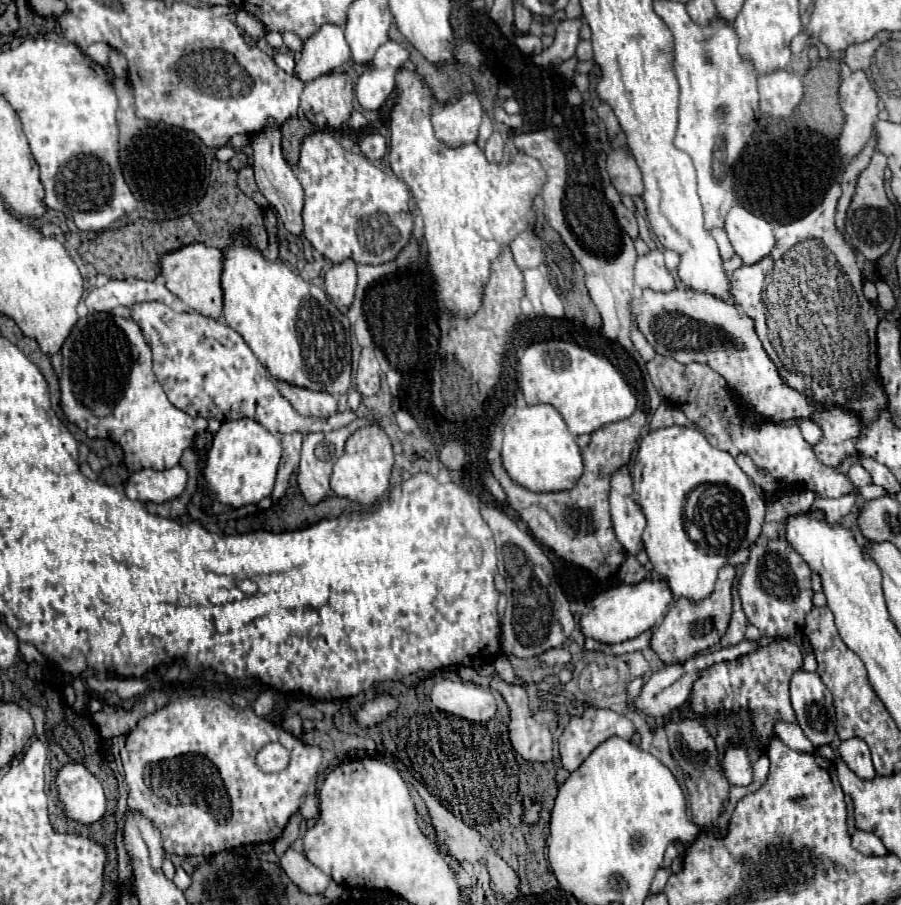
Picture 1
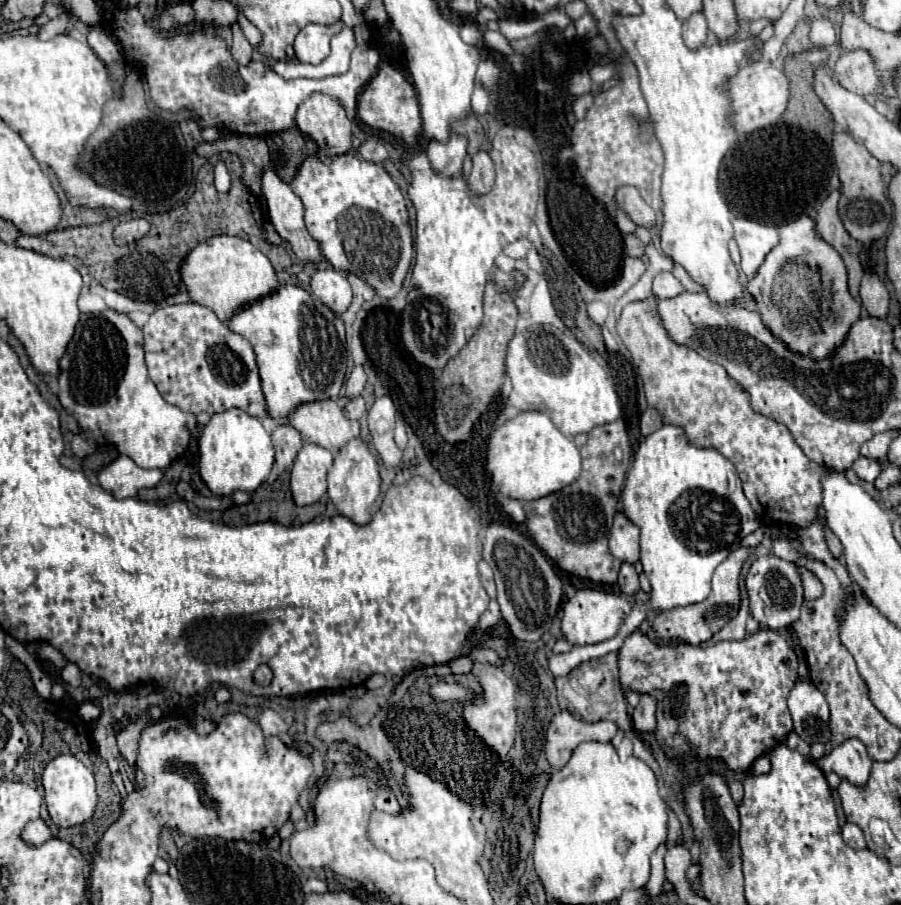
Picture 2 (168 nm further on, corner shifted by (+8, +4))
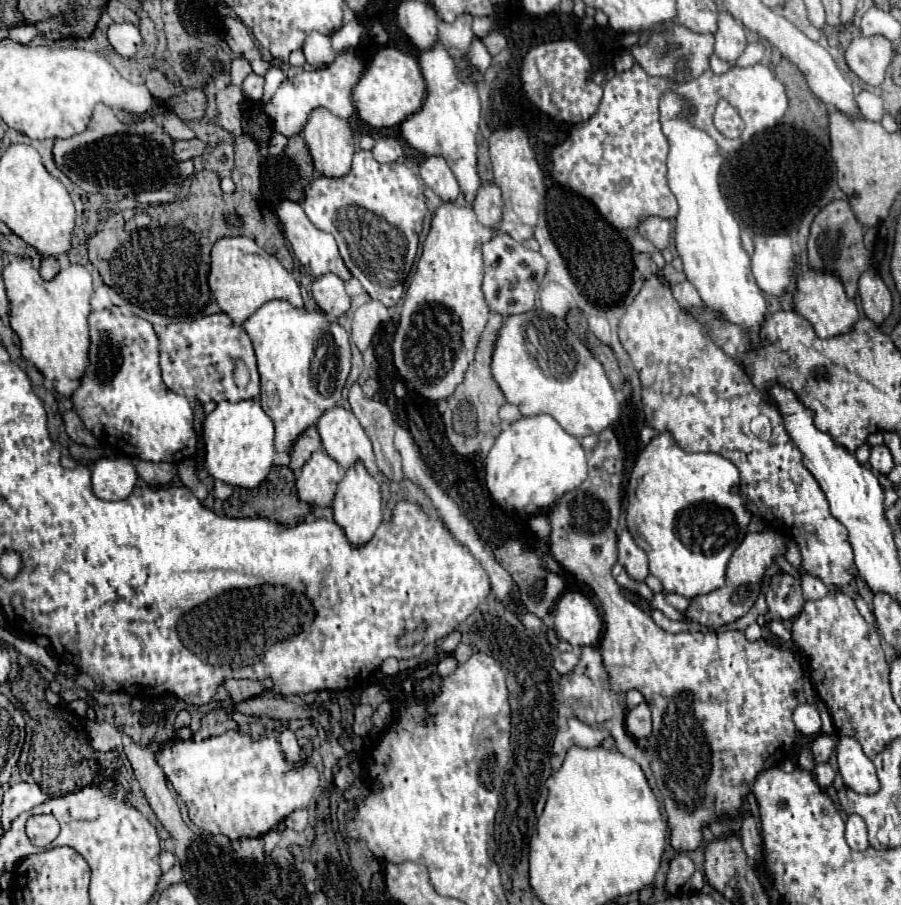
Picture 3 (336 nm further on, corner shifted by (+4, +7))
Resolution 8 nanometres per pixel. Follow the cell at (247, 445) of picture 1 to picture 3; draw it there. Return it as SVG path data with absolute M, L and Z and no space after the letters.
M245 399L239 403L223 401L217 403L215 411L205 417L203 423L205 439L205 469L217 481L229 483L233 487L253 489L269 473L275 457L273 447L273 421L261 409L259 401Z

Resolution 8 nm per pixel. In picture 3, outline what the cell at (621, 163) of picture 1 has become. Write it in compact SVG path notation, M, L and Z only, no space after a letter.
M651 217L651 219L645 219L641 225L639 225L639 235L643 235L647 241L651 241L659 251L663 249L669 249L671 247L671 223L667 219L659 219L659 217Z

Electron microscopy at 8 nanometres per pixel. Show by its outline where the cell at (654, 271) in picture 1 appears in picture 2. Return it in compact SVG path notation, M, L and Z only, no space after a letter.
M669 272L669 274L657 274L653 278L653 286L651 286L653 294L657 298L673 298L677 294L681 294L685 288L681 286L681 282Z

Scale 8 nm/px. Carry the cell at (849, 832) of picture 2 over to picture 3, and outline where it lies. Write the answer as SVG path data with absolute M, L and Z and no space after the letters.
M849 815L847 823L845 823L845 839L847 839L847 845L857 851L863 851L869 847L867 825L859 815Z

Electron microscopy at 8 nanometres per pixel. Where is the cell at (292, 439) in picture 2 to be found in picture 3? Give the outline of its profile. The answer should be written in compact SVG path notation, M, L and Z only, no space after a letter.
M309 427L295 443L293 451L291 451L291 463L289 467L293 471L299 471L303 467L303 463L307 463L307 459L311 457L311 453L319 451L321 449L321 439L319 439L319 433L315 427Z

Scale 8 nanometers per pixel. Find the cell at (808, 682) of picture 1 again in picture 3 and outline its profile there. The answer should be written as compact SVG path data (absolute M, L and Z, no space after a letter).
M809 703L799 705L793 713L793 721L797 729L807 737L815 737L821 733L821 717L815 705L809 705Z

